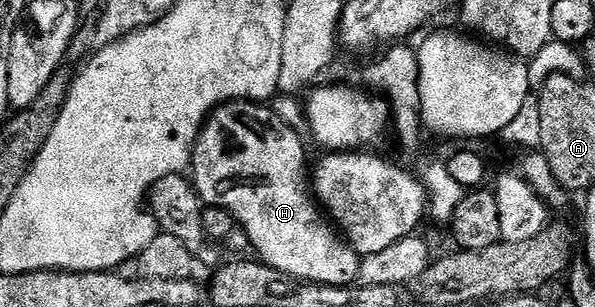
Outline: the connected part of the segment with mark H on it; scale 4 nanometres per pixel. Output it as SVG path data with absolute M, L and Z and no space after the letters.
M234 101L232 103L223 103L214 110L213 114L205 121L201 134L197 136L197 144L193 147L193 175L191 182L197 189L197 195L200 197L205 207L222 207L232 213L236 226L245 230L245 235L249 238L251 246L257 250L256 258L269 267L279 269L296 279L306 279L312 283L322 283L323 285L339 285L347 287L358 282L361 273L362 256L357 254L355 248L339 234L338 228L323 214L322 208L316 198L311 194L311 171L305 168L305 143L297 136L297 131L289 123L284 123L275 112L269 108L269 105L262 105L257 101Z

